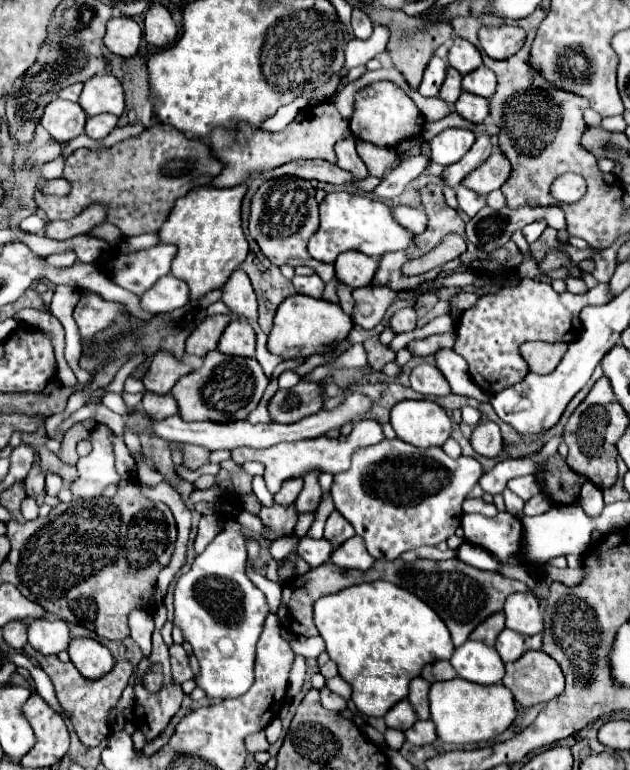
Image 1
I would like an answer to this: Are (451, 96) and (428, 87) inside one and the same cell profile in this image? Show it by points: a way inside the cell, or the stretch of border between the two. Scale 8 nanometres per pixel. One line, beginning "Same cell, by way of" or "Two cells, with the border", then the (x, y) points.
Two cells, with the border (439, 96), (440, 87), (442, 86), (442, 83), (445, 79), (445, 70), (449, 66)

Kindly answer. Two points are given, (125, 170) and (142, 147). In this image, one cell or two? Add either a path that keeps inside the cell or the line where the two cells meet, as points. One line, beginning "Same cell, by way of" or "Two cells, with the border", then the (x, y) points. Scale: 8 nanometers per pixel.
Same cell, by way of (130, 165)

